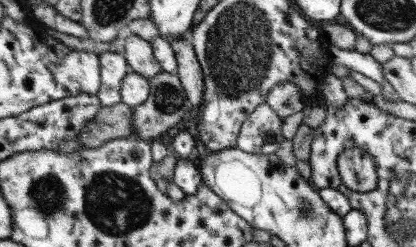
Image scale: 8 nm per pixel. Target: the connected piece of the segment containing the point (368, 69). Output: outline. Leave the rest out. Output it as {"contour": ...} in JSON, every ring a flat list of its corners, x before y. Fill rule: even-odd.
{"contour":[[333,46,328,49,328,53,330,53,330,61,333,64,343,65,343,67,359,72,378,83,382,89,381,97,385,100,389,100,389,102,399,101,392,85,384,78,381,64,373,60,368,53,359,53,355,50,345,51]]}

